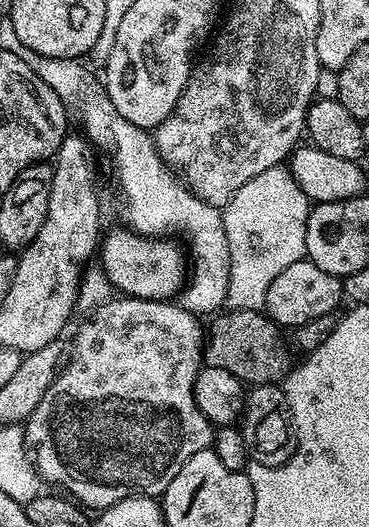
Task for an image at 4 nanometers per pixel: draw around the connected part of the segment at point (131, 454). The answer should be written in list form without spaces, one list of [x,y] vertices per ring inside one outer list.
[[[124,295],[111,298],[106,303],[98,305],[87,316],[90,317],[79,326],[78,337],[74,340],[74,348],[72,344],[68,352],[68,359],[62,365],[61,371],[48,386],[48,390],[45,390],[39,405],[25,420],[24,435],[32,463],[37,468],[39,477],[47,485],[55,484],[58,487],[55,489],[61,490],[67,497],[73,498],[79,505],[85,506],[87,509],[111,508],[113,504],[129,496],[161,497],[172,482],[172,478],[176,478],[176,474],[180,474],[180,466],[184,466],[184,462],[188,462],[188,458],[192,458],[192,454],[200,454],[200,450],[210,448],[214,442],[215,425],[211,424],[210,419],[204,414],[200,414],[194,401],[194,383],[198,377],[198,369],[204,364],[203,325],[201,328],[197,320],[199,317],[182,307],[181,303],[170,300],[145,300]]]

